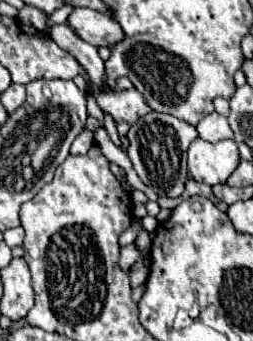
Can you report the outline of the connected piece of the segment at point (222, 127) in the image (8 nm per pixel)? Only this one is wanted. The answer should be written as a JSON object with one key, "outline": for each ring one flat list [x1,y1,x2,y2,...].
{"outline":[[218,113,206,115,206,117,196,125,196,129,198,129,198,135,200,135,202,139,212,141,212,143,216,143,216,141,220,141,220,139,234,139,234,133,232,133,232,129,230,129,230,125,228,125,228,119,226,119,224,115,218,115]]}

